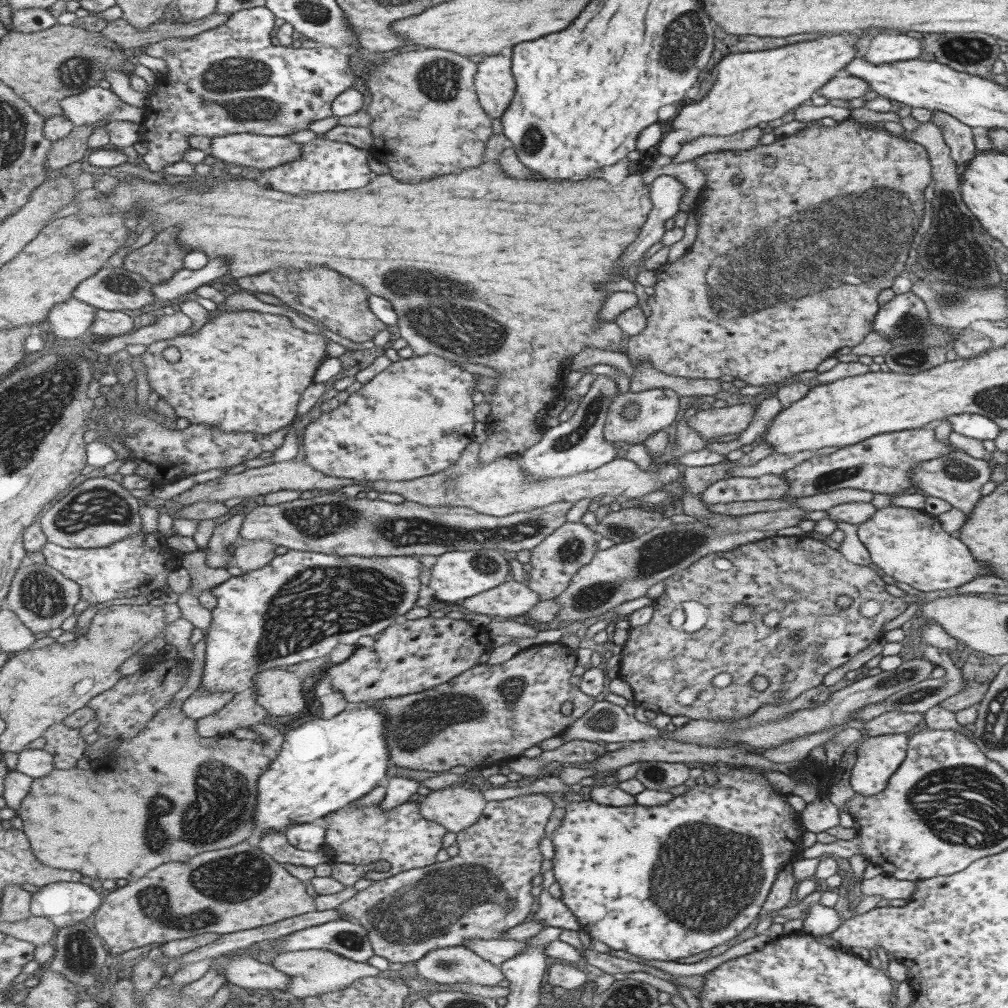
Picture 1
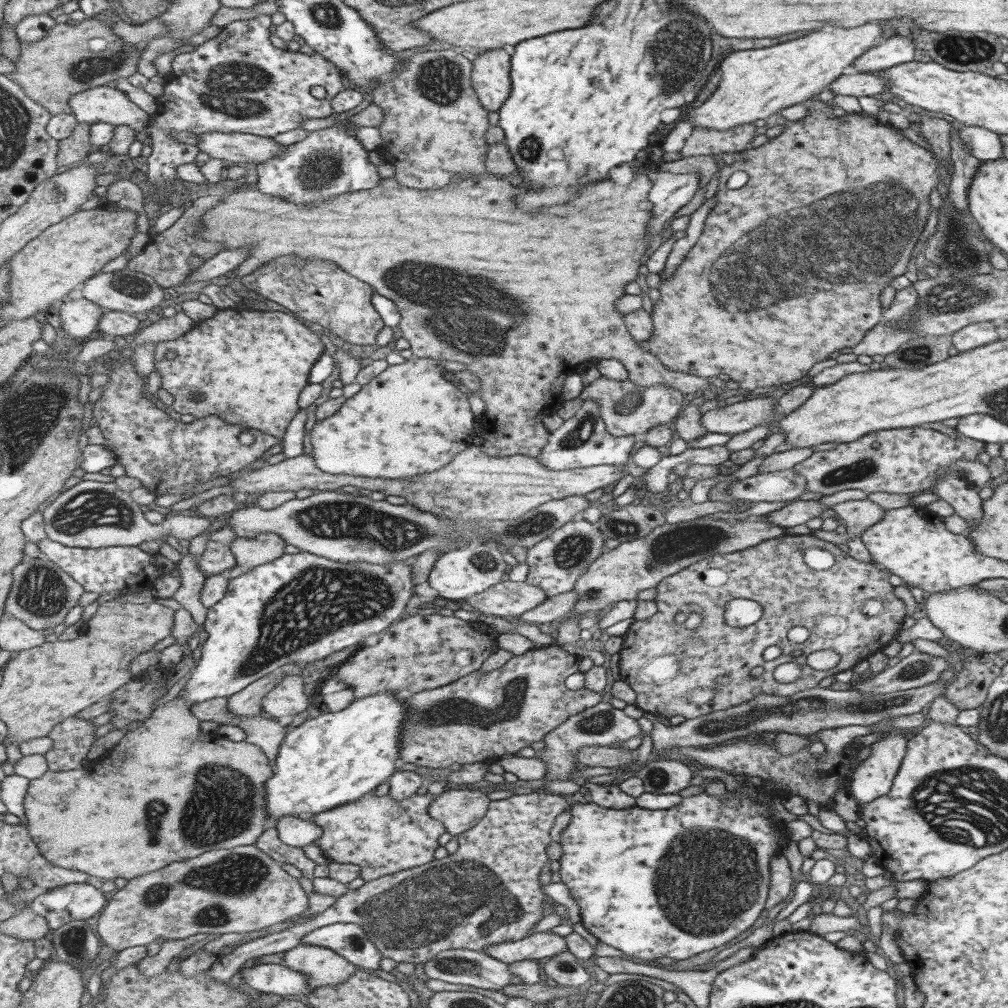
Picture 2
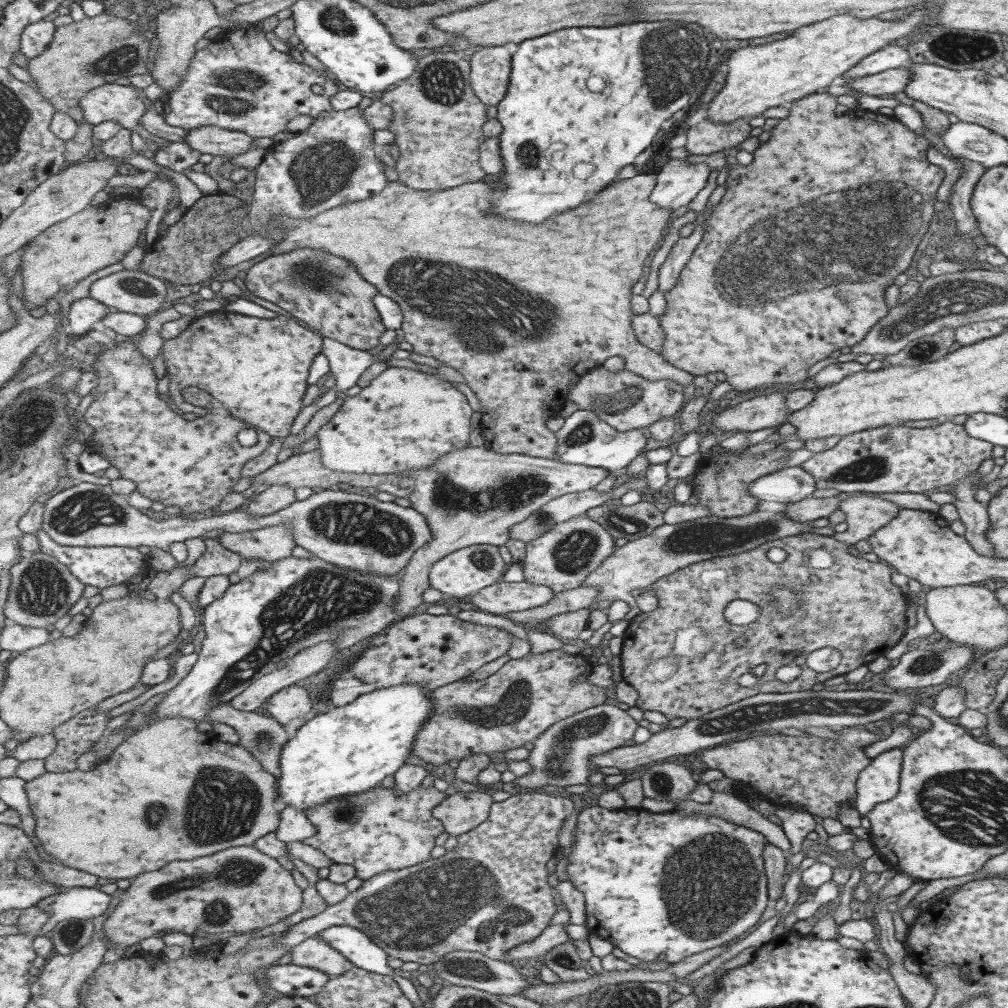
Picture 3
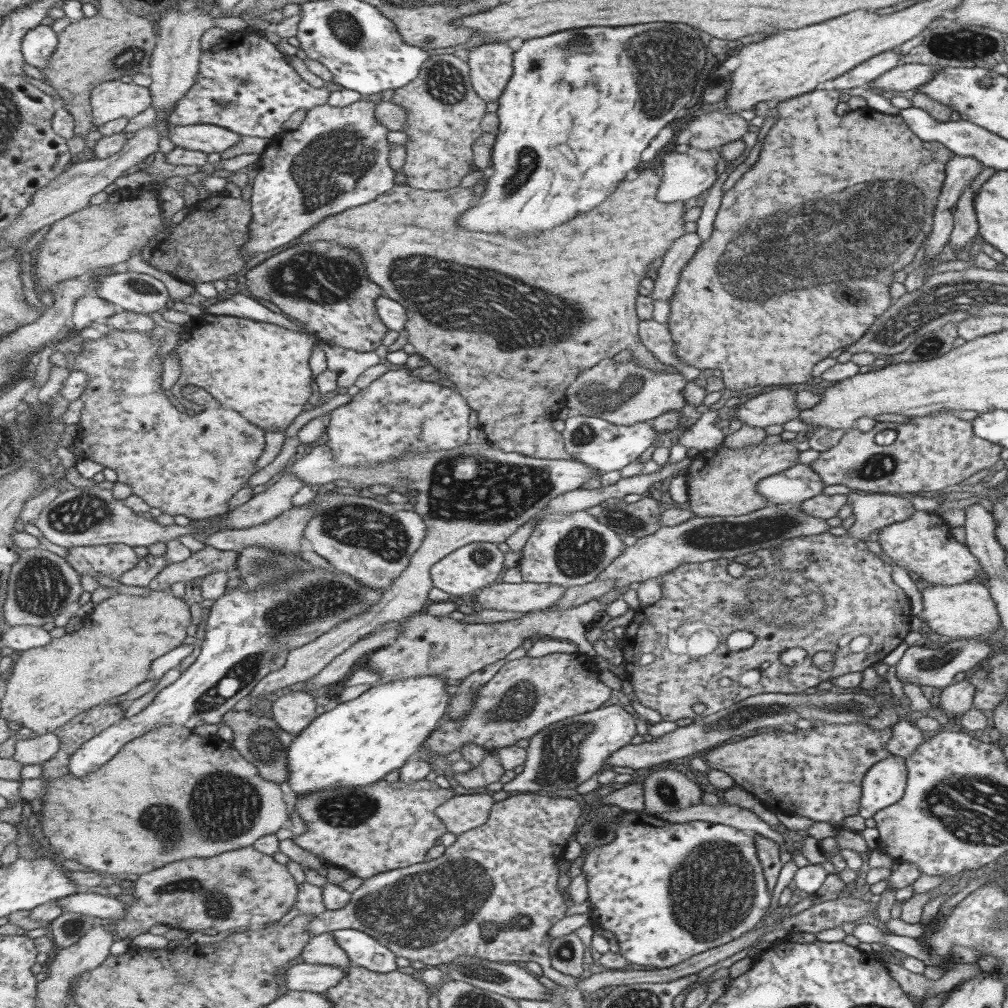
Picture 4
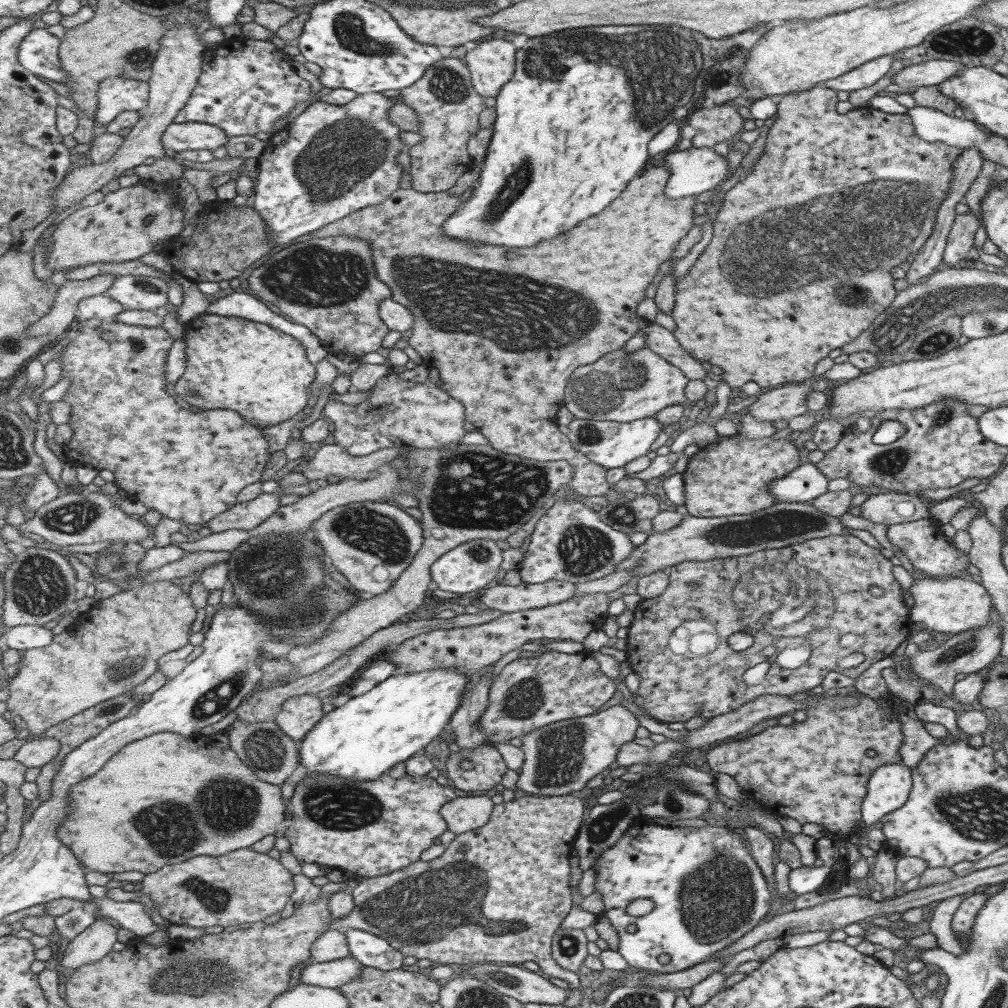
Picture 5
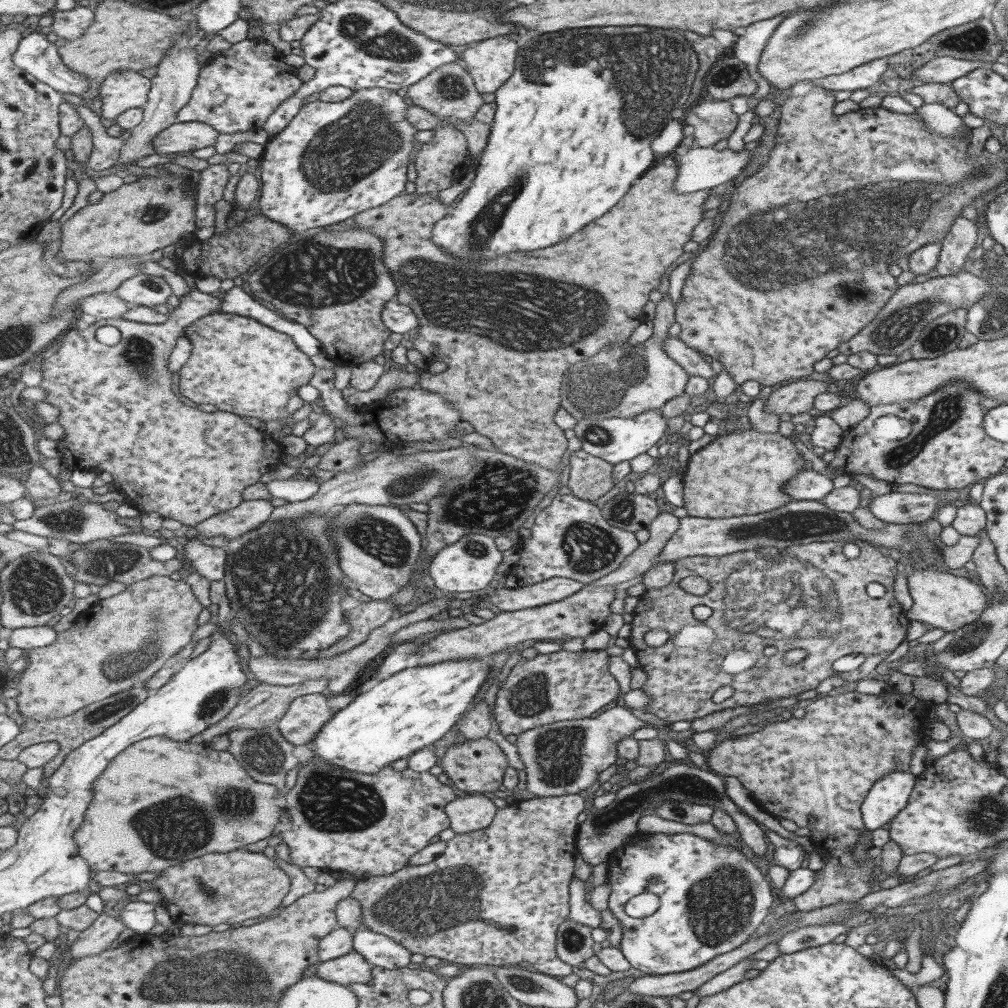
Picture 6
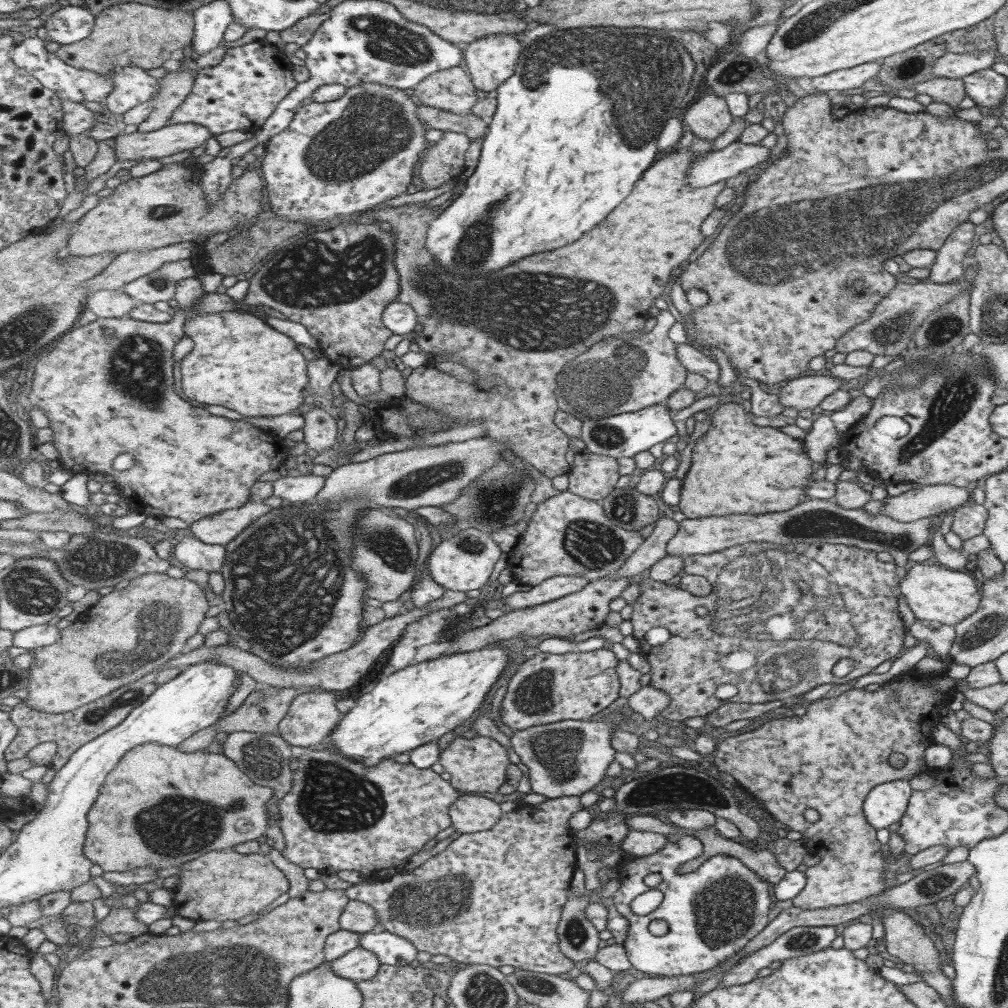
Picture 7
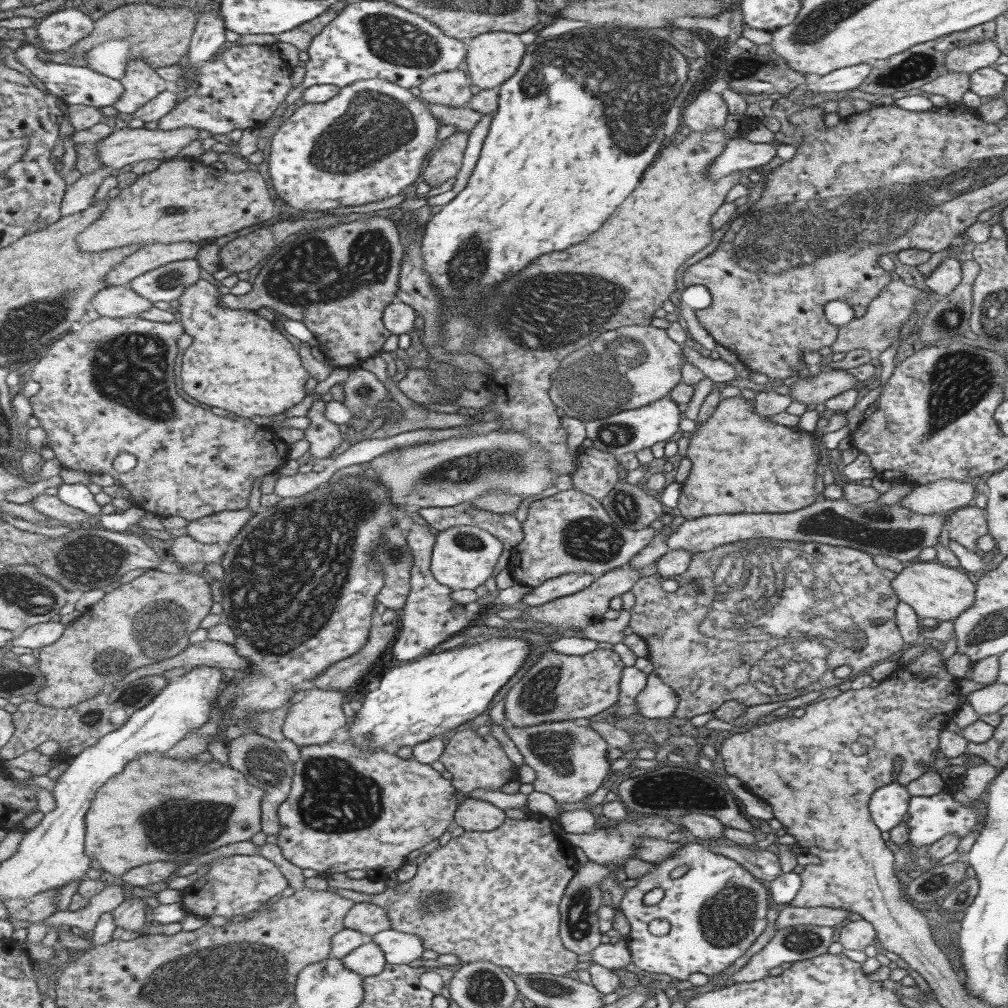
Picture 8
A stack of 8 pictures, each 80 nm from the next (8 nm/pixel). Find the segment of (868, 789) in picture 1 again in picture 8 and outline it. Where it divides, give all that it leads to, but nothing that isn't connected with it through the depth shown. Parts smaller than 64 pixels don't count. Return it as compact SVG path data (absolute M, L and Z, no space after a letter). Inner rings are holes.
M889 783L876 788L866 804L870 820L880 832L889 832L905 820L909 799L910 794L903 785Z

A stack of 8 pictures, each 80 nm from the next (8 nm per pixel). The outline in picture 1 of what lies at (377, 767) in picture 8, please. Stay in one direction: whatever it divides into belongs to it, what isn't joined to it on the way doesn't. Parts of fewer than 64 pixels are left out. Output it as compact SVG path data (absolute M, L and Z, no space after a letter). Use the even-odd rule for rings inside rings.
M406 802L393 810L386 810L382 805L371 807L346 807L325 816L325 843L321 847L332 862L369 866L373 862L388 862L389 870L381 873L367 872L365 878L373 882L391 879L393 876L419 868L426 868L437 863L437 854L441 852L443 839L448 830L433 820L427 820L421 813L421 802Z

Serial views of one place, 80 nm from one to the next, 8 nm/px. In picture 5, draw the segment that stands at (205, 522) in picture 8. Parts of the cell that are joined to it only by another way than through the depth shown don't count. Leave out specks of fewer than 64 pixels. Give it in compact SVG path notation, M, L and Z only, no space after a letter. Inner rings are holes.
M261 494L259 498L238 503L231 511L216 516L208 523L213 533L230 530L253 530L269 520L281 508L281 494Z

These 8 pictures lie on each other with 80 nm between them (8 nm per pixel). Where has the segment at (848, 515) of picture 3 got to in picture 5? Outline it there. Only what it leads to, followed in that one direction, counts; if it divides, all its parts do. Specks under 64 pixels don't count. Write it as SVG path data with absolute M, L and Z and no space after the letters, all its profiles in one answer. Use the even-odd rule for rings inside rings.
M884 493L870 495L859 505L861 518L884 524L911 522L921 518L929 518L930 502L916 493Z

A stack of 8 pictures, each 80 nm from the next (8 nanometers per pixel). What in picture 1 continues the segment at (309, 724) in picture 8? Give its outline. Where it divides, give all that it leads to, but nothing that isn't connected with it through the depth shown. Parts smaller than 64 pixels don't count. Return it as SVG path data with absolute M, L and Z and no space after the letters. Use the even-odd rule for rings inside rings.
M284 667L260 672L252 678L252 684L256 688L257 702L273 717L299 714L308 703L301 694L303 680Z

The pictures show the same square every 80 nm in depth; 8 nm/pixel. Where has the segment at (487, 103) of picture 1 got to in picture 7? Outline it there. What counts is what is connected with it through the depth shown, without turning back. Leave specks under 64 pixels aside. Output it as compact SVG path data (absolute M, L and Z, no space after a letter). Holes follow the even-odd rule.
M489 35L465 46L464 61L475 86L489 94L514 74L521 44L511 35Z

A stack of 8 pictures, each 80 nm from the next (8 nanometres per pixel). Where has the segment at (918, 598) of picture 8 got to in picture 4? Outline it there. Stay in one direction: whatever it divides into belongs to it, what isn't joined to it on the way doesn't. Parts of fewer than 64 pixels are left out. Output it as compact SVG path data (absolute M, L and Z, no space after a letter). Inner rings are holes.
M968 580L961 584L944 584L943 586L920 584L919 588L923 610L915 616L925 620L929 631L941 635L942 641L958 641L961 638L989 640L999 628L1000 618L996 611L996 604L990 597L988 588L981 583Z

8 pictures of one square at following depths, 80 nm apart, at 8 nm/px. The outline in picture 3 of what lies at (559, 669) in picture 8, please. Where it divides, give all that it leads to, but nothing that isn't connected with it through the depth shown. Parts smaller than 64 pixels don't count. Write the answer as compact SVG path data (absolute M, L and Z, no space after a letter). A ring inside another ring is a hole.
M561 649L549 650L541 654L528 653L521 658L509 659L499 670L482 680L461 679L436 688L430 694L434 697L434 715L430 716L426 726L418 732L411 755L418 756L432 765L441 766L449 760L461 761L472 754L493 755L494 752L505 752L511 748L519 748L525 742L533 742L558 720L603 704L605 689L591 685L585 680L592 668L586 656L570 656ZM574 678L578 680L575 685L571 683Z

